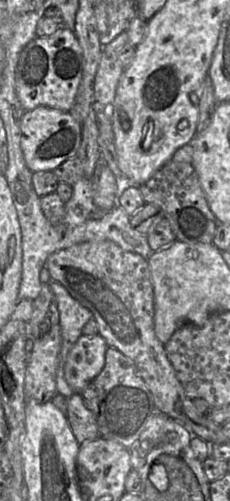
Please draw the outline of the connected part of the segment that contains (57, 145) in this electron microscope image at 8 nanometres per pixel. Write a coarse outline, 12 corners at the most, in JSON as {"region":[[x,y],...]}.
{"region":[[69,111],[24,112],[21,148],[32,172],[77,156],[82,126]]}

